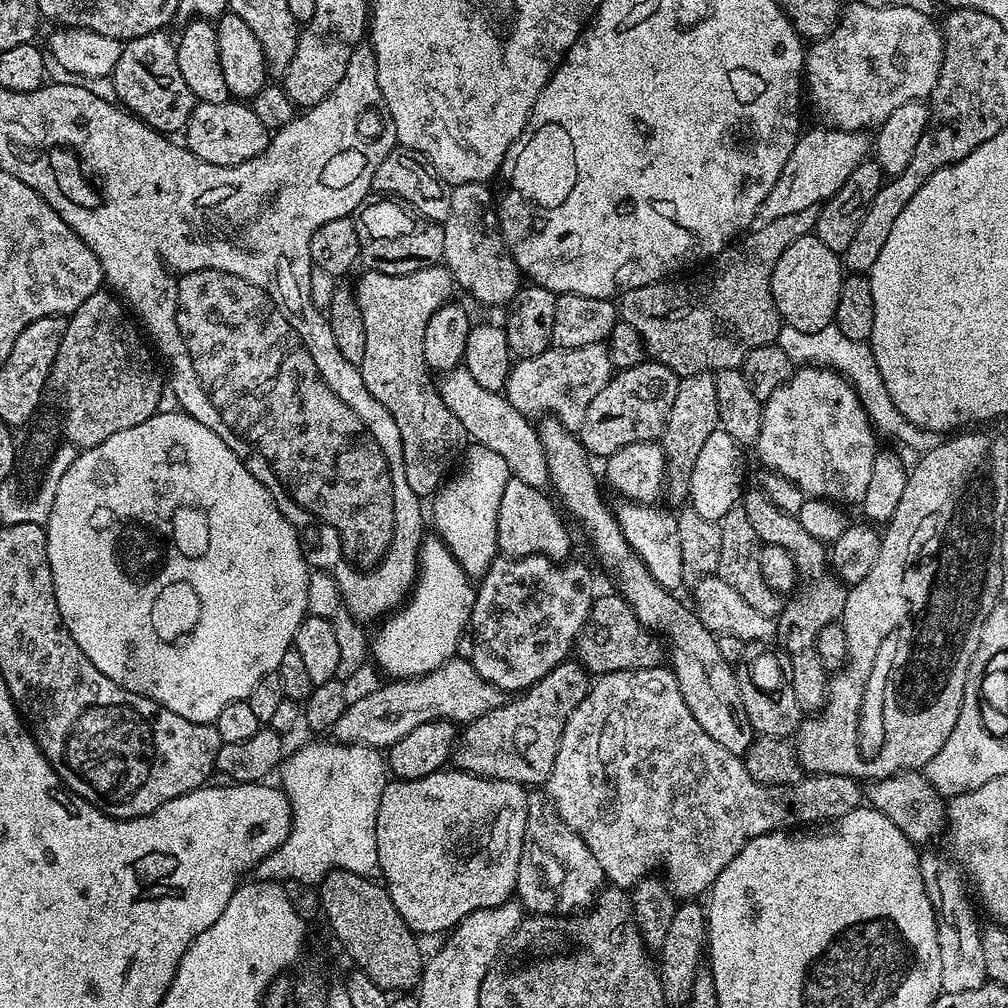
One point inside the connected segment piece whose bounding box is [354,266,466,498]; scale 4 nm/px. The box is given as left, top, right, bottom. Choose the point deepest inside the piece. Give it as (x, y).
(395, 308)

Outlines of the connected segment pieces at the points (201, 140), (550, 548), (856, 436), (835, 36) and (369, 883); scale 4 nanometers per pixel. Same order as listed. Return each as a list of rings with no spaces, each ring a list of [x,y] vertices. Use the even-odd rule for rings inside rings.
[[[228,99],[226,102],[198,102],[192,107],[192,113],[182,133],[183,143],[202,162],[210,162],[214,166],[238,166],[266,150],[270,139],[270,130],[262,126],[258,114],[247,103],[237,102],[235,99]]]
[[[508,479],[506,490],[502,490],[502,502],[498,505],[498,549],[503,555],[513,558],[542,555],[557,562],[569,559],[572,536],[564,525],[565,517],[561,509],[555,503],[552,505],[544,495],[541,489],[526,486],[526,482]]]
[[[800,366],[792,377],[774,394],[763,401],[760,410],[760,428],[756,432],[754,451],[763,467],[769,472],[782,474],[794,486],[804,492],[805,497],[852,504],[863,501],[866,485],[870,483],[870,470],[878,451],[878,432],[868,419],[858,392],[844,375],[833,368],[823,366]]]
[[[863,2],[845,3],[840,19],[832,33],[815,41],[804,58],[803,83],[806,85],[806,104],[812,107],[817,125],[847,132],[875,130],[898,106],[915,100],[929,99],[938,82],[944,57],[944,33],[926,12],[906,10],[906,6],[866,6]]]
[[[335,868],[334,871],[325,874],[318,885],[320,896],[320,910],[322,916],[330,920],[332,935],[335,943],[344,947],[344,952],[353,960],[355,967],[366,973],[378,987],[392,994],[408,994],[420,983],[420,976],[424,973],[426,963],[425,953],[420,953],[421,941],[417,933],[412,932],[406,926],[402,914],[394,910],[394,902],[390,898],[387,887],[377,882],[371,876],[362,874],[350,874],[350,870]]]

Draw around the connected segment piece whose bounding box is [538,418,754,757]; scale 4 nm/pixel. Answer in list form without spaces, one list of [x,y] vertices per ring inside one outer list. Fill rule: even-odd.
[[[555,418],[541,420],[544,421],[539,421],[538,431],[546,456],[551,491],[560,495],[559,503],[563,511],[569,517],[572,515],[584,527],[589,542],[600,558],[601,566],[616,579],[615,591],[634,610],[638,622],[645,624],[651,632],[666,637],[666,656],[667,659],[668,656],[672,659],[670,667],[676,675],[678,690],[682,690],[682,698],[686,698],[690,714],[698,718],[698,726],[702,726],[702,730],[706,730],[706,734],[710,734],[710,738],[714,738],[714,742],[718,742],[723,749],[730,750],[730,754],[743,757],[752,744],[754,733],[746,718],[746,706],[742,706],[735,667],[722,658],[716,636],[709,628],[702,626],[695,611],[687,603],[679,604],[671,591],[659,585],[645,566],[643,558],[627,544],[613,507],[608,506],[600,493],[601,481],[598,479],[597,469],[595,472],[588,465],[590,457],[580,445],[579,435],[563,428]]]

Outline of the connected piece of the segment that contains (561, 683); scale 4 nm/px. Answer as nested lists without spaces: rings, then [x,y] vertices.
[[[569,658],[554,666],[550,674],[531,684],[523,694],[505,699],[502,706],[463,725],[452,748],[451,763],[456,763],[461,773],[470,776],[485,776],[487,780],[505,780],[525,786],[543,785],[554,766],[562,730],[578,702],[586,698],[589,687],[589,673],[575,659]]]

